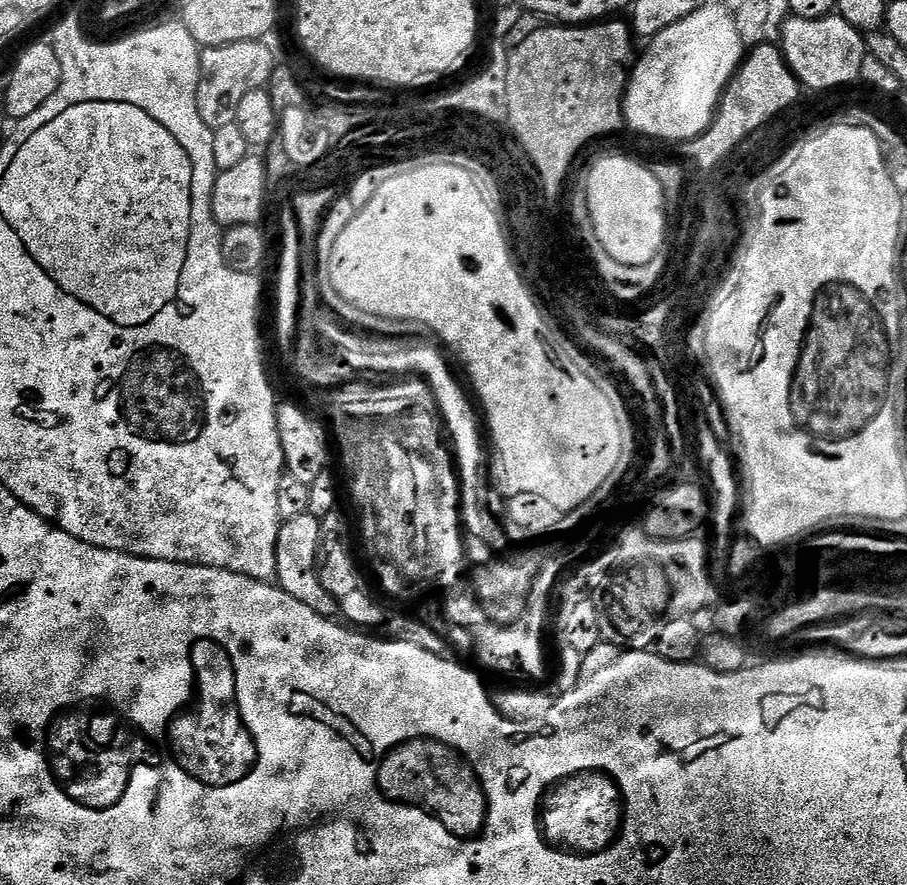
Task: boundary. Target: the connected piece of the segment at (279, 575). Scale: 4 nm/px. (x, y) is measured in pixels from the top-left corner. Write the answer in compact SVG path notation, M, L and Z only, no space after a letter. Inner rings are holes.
M307 511L281 523L276 547L275 583L283 592L290 594L290 598L298 598L298 602L302 602L302 606L310 606L310 610L314 610L314 614L336 618L340 616L338 602L334 598L334 594L330 594L330 590L326 590L326 586L322 586L320 575L316 572L321 527L321 517L311 516Z

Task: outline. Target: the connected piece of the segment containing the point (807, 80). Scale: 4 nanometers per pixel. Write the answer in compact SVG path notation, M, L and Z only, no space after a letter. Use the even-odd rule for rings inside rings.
M839 14L820 18L802 18L790 15L778 33L778 44L788 67L805 89L824 92L827 88L840 88L843 84L860 80L862 62L866 55L865 37Z

